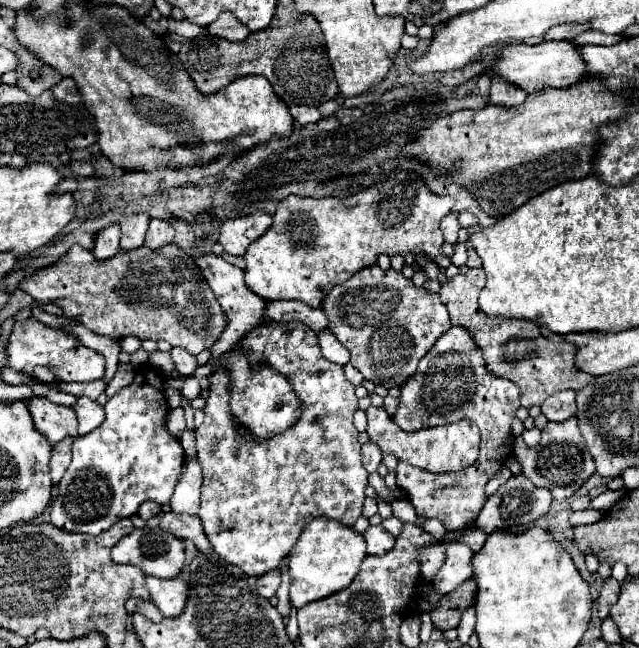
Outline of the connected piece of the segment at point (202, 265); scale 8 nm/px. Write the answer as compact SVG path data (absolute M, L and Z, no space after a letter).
M205 253L205 255L195 257L195 263L197 263L197 267L201 269L207 285L213 289L219 305L223 307L223 311L225 311L225 315L227 315L227 319L229 319L229 325L227 325L225 333L221 335L221 339L219 339L219 341L213 345L213 349L211 349L211 359L209 359L205 365L197 367L190 375L190 377L195 377L195 379L205 379L205 377L211 375L215 361L219 361L219 359L241 339L241 335L247 333L247 329L253 329L255 325L263 323L265 301L259 299L259 295L255 295L255 293L247 287L247 283L245 283L245 273L243 273L239 267L227 263L223 257L217 257L217 255L213 255L213 253Z

